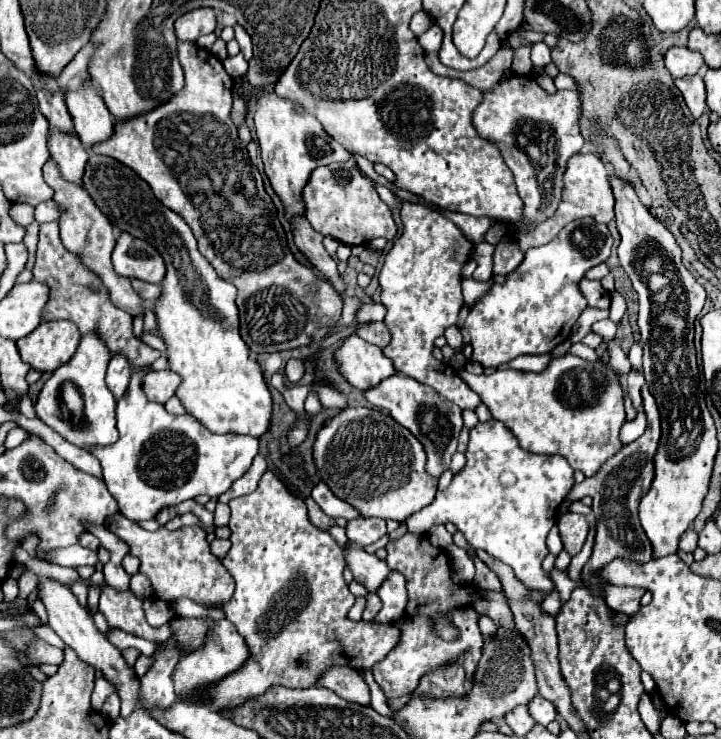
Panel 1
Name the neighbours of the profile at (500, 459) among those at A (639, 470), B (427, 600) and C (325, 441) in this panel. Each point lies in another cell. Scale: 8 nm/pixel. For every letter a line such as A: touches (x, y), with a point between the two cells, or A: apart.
A: touches (569, 491)
B: touches (417, 534)
C: touches (422, 507)

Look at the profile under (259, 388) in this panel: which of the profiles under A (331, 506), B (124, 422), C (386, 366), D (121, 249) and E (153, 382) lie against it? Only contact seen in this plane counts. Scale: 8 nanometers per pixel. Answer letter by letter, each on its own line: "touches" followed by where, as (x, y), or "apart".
A: apart
B: touches (218, 432)
C: apart
D: touches (153, 246)
E: touches (180, 379)

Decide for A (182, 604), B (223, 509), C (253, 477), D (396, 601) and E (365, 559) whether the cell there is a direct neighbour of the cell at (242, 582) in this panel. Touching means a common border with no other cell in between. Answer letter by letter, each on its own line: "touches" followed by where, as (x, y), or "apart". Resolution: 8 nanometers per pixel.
A: touches (223, 611)
B: touches (230, 514)
C: touches (250, 492)
D: touches (383, 623)
E: touches (344, 557)

